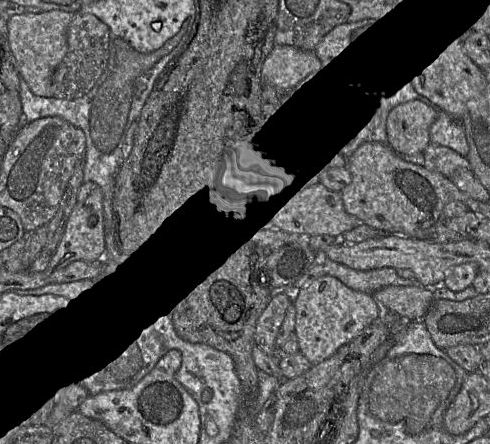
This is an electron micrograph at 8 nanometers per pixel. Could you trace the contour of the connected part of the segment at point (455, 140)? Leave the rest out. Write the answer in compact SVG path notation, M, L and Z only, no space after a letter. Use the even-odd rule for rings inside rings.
M432 102L428 106L437 111L436 120L429 130L430 143L448 147L466 157L469 153L469 145L460 121L442 111Z

